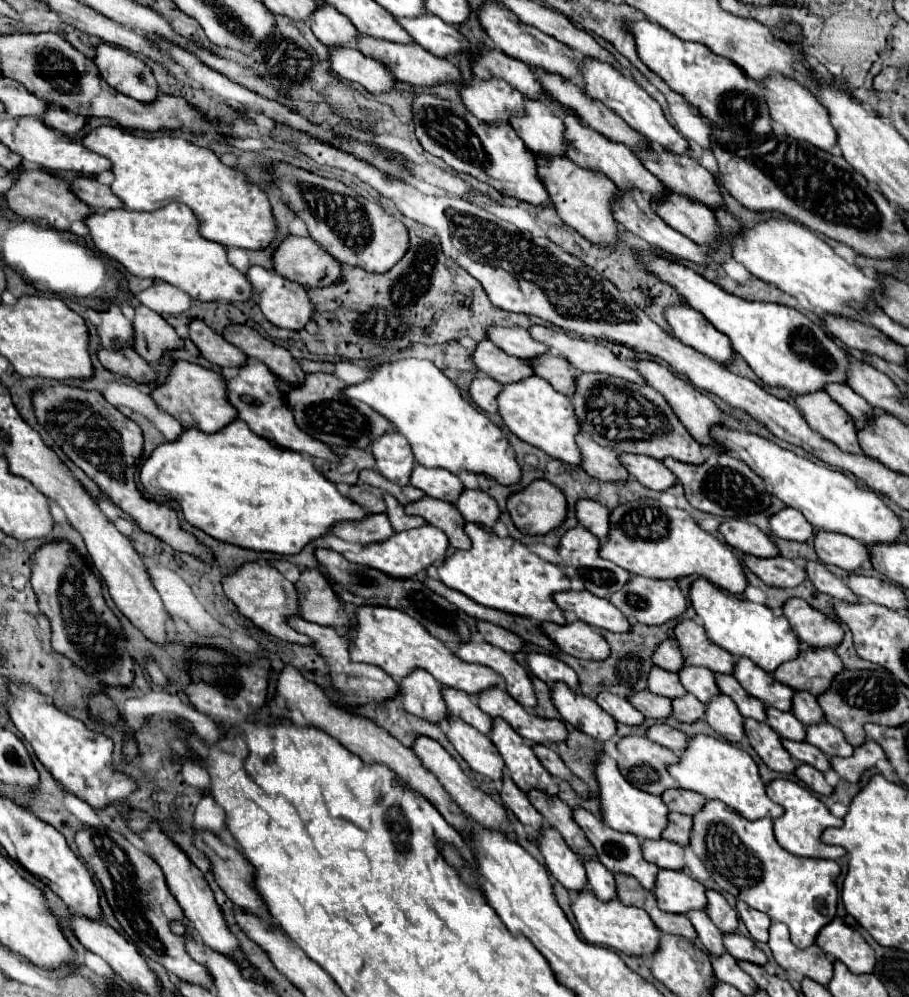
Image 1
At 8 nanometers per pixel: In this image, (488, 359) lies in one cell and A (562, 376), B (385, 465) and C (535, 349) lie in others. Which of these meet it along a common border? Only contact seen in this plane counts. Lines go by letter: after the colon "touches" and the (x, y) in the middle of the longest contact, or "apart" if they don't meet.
A: touches (531, 366)
B: apart
C: touches (511, 354)

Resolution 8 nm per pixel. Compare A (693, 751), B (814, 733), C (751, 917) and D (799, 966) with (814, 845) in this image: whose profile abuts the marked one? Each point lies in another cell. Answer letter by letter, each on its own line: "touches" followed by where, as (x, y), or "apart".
A: touches (774, 802)
B: apart
C: apart
D: apart

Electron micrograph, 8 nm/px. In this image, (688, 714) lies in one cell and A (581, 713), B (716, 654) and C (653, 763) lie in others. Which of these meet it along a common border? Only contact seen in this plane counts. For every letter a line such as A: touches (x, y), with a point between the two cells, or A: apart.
A: apart
B: apart
C: apart

